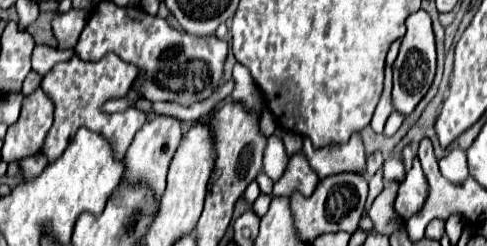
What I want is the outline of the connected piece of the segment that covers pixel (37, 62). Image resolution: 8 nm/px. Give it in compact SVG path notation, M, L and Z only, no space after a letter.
M37 45L33 49L33 55L31 55L31 69L39 75L45 75L55 63L59 61L67 61L73 57L73 51L63 51L63 49L51 49L47 45Z

